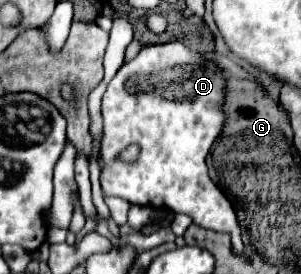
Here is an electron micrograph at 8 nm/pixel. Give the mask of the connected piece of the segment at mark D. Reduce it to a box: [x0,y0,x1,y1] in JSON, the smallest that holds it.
[101,42,245,256]

